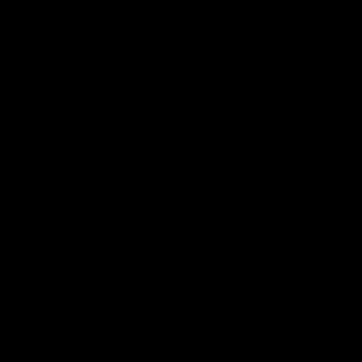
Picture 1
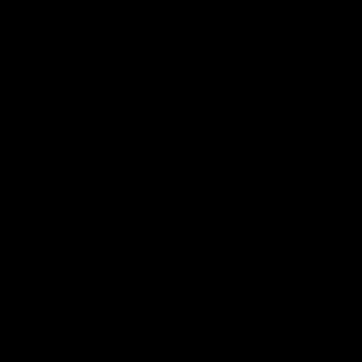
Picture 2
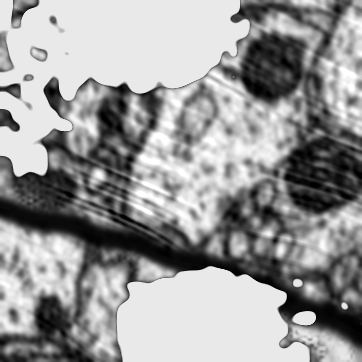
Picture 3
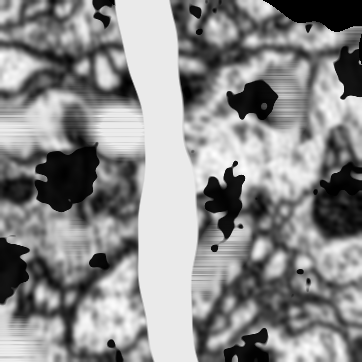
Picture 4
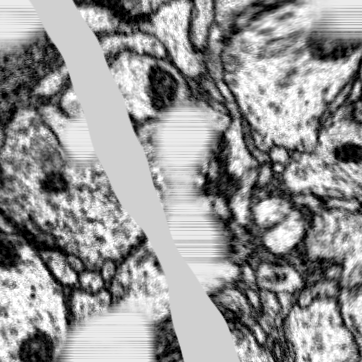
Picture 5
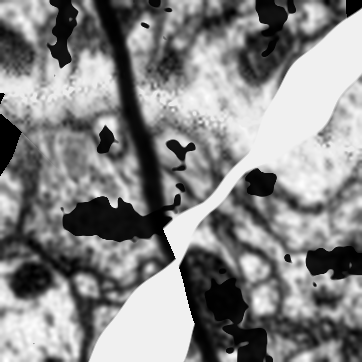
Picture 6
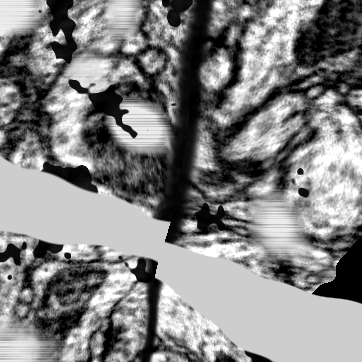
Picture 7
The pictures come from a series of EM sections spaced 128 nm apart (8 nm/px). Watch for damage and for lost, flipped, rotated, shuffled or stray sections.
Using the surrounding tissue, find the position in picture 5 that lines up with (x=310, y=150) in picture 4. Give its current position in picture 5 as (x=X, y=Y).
(x=315, y=99)

